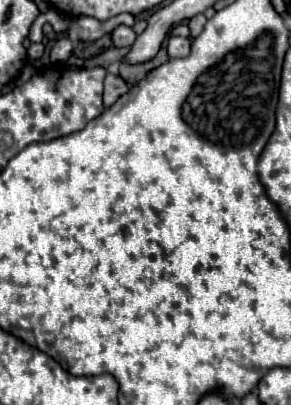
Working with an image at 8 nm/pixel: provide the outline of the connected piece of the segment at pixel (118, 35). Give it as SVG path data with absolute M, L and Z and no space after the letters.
M118 26L112 32L112 42L116 48L124 48L124 46L132 46L132 42L136 40L136 34L132 32L132 28L128 26Z

